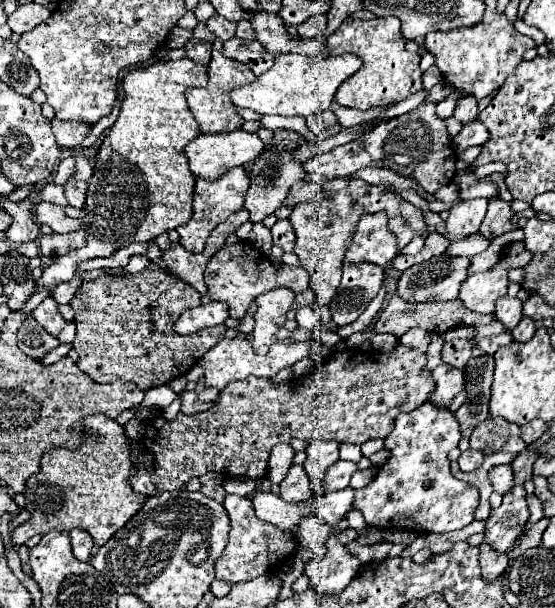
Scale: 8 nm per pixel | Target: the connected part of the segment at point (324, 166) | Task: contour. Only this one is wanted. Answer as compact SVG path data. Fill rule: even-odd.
M422 104L412 112L380 122L376 128L366 132L366 136L314 156L304 164L304 170L320 176L350 176L366 166L388 168L400 176L412 176L424 186L424 190L440 190L450 184L456 172L454 150L446 122L436 116L434 104Z

